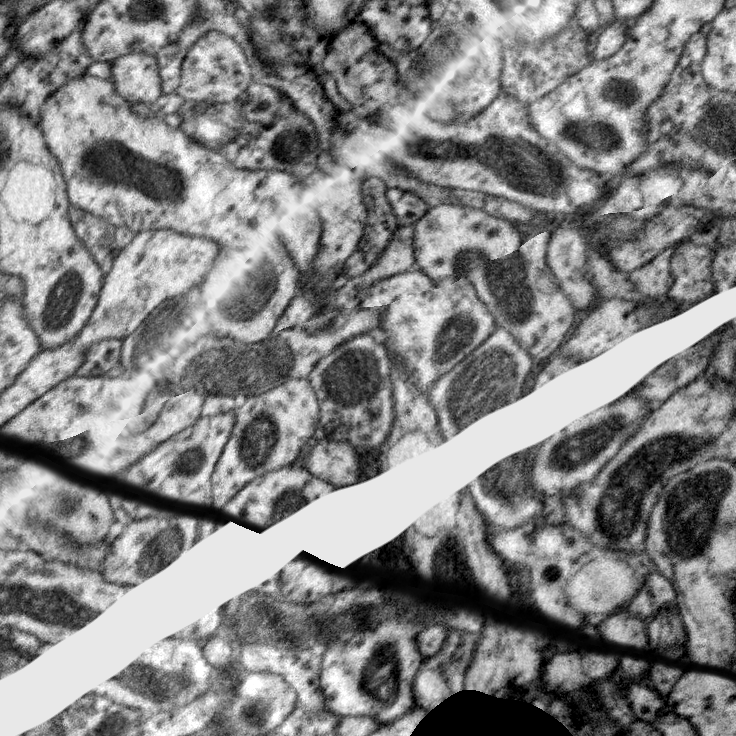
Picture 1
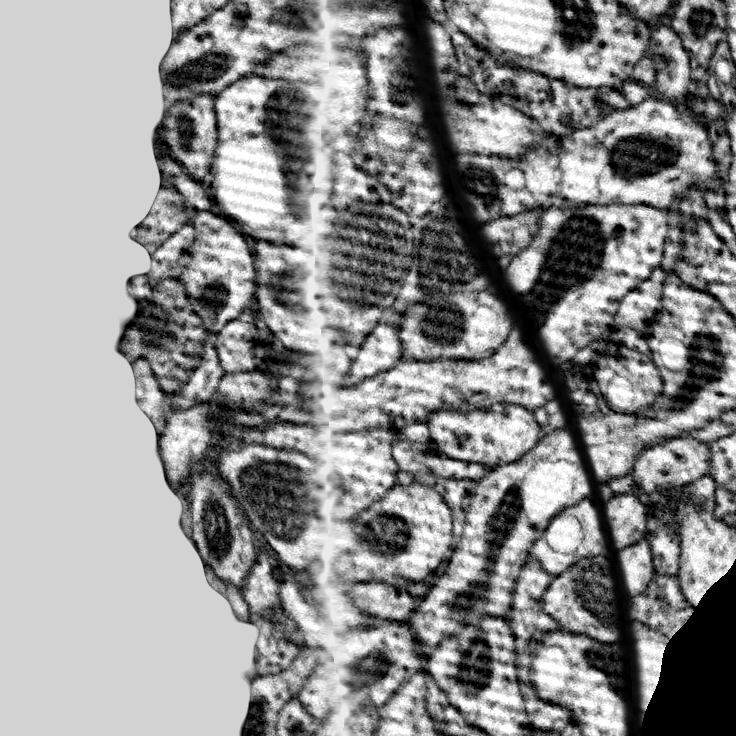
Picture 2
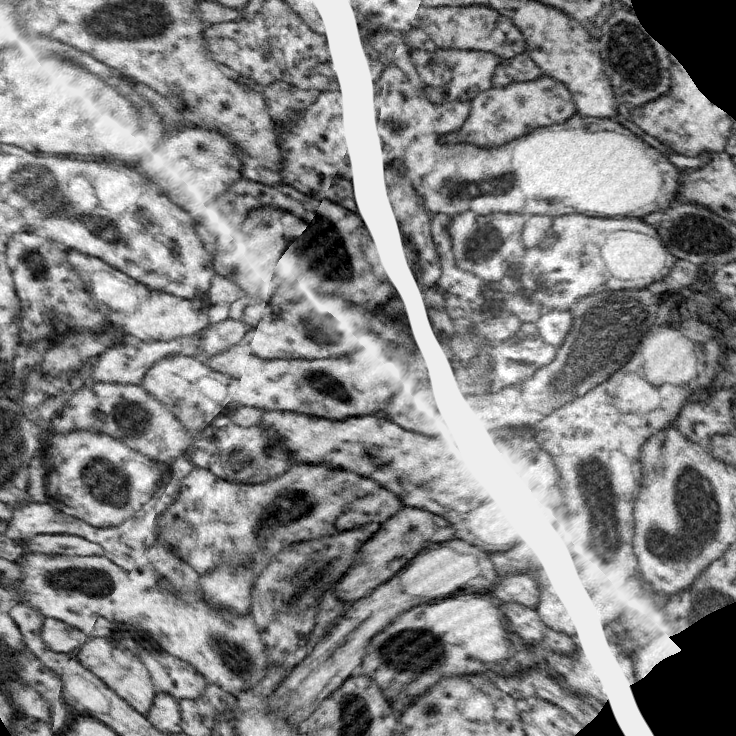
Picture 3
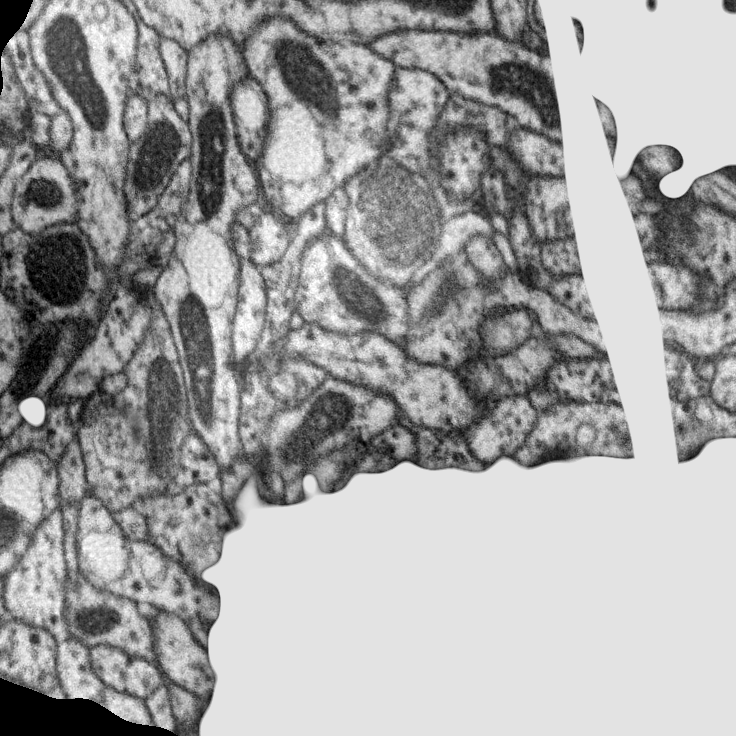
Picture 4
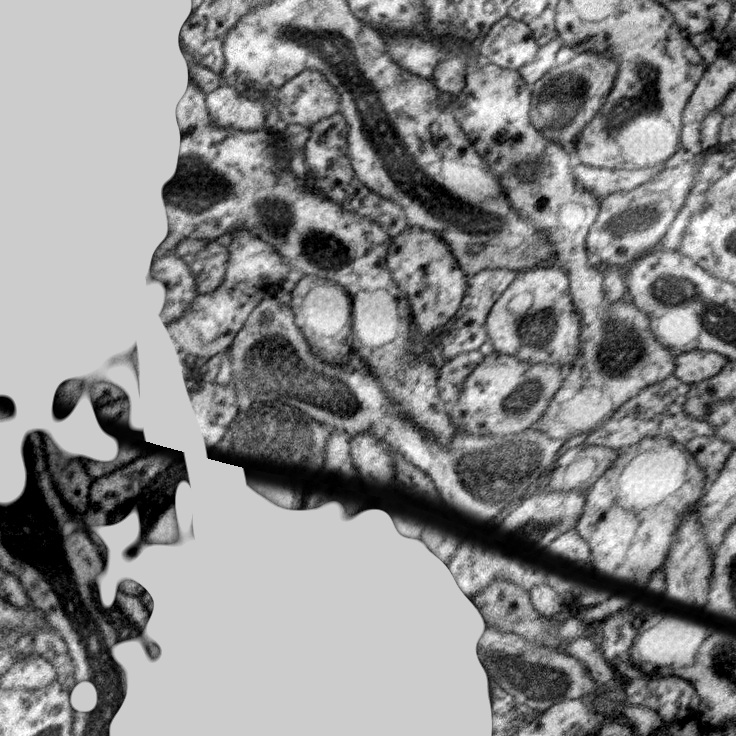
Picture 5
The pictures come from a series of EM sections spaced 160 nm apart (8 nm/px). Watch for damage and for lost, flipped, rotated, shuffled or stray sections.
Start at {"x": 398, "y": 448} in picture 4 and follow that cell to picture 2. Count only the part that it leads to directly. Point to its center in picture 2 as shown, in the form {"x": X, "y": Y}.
{"x": 410, "y": 456}

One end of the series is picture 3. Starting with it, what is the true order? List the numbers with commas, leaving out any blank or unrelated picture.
3, 1, 2, 5, 4

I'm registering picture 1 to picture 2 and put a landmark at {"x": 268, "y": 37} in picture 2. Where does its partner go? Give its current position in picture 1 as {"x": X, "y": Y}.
{"x": 63, "y": 510}

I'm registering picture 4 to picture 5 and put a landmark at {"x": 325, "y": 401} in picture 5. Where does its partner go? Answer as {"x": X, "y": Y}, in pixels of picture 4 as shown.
{"x": 419, "y": 309}

